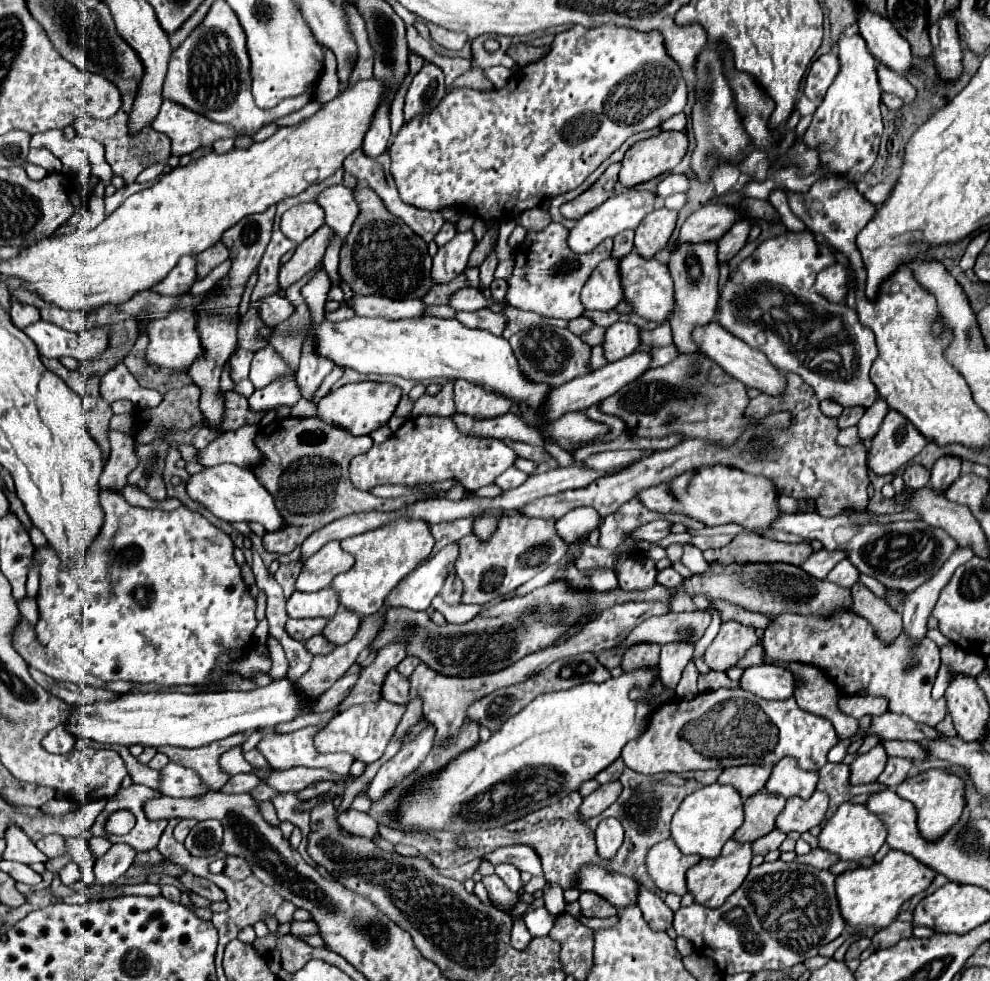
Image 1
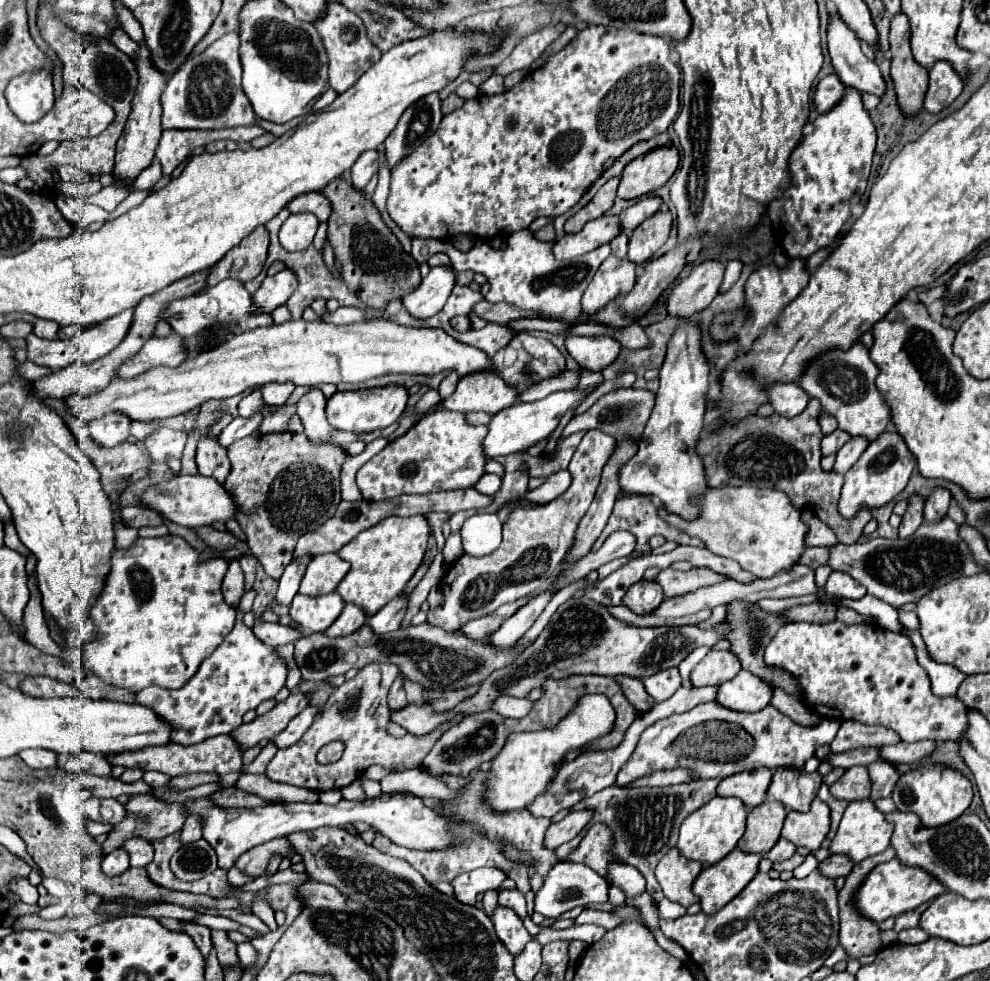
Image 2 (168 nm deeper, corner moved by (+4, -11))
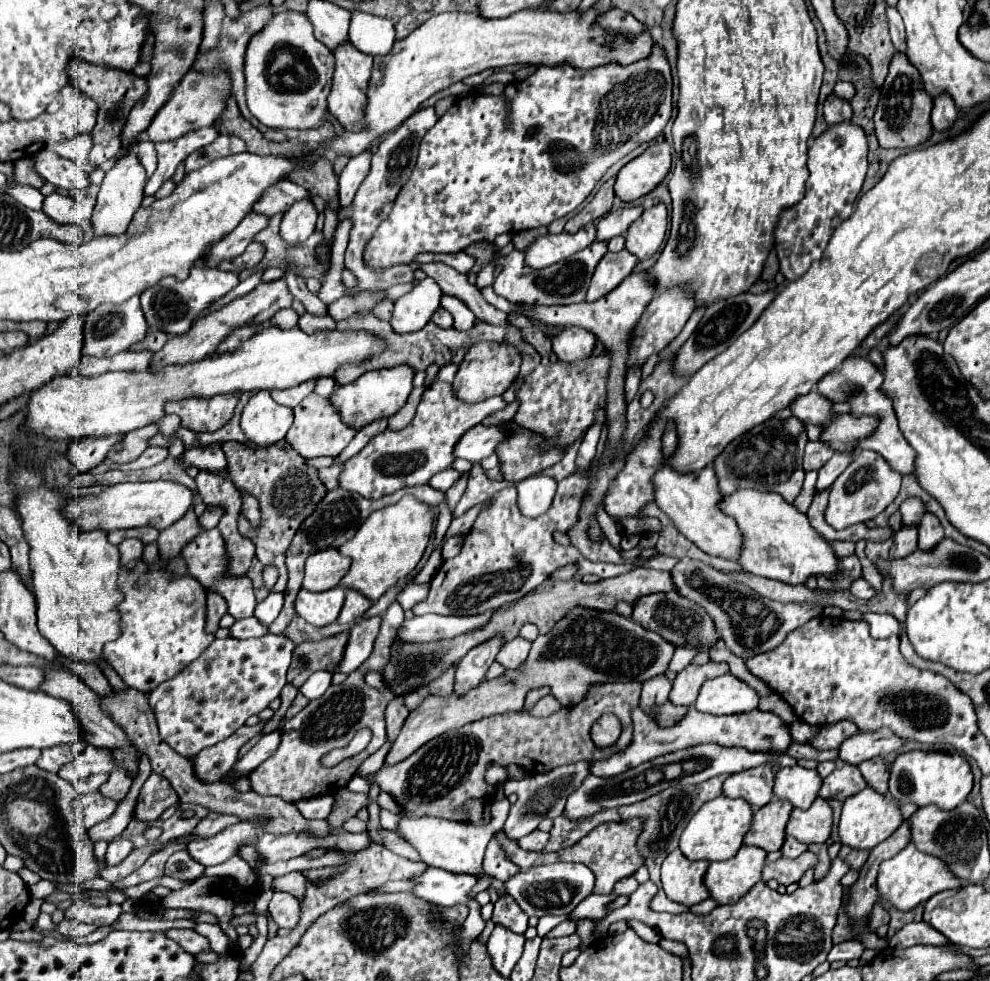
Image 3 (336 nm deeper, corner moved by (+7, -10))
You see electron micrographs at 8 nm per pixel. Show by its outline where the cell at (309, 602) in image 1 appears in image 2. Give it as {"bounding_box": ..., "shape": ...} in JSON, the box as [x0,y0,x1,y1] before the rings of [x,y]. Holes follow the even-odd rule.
{"bounding_box":[290,593,344,633],"shape":[[[338,593],[322,595],[322,597],[306,597],[296,595],[290,605],[290,617],[302,631],[316,633],[326,631],[342,613],[344,601]]]}

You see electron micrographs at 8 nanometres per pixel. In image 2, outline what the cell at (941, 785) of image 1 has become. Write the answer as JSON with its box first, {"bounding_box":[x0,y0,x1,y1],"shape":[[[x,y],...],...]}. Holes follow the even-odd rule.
{"bounding_box":[892,765,972,827],"shape":[[[924,765],[900,777],[892,791],[892,801],[898,811],[914,811],[924,827],[942,827],[958,819],[972,803],[972,783],[954,769],[942,765]]]}

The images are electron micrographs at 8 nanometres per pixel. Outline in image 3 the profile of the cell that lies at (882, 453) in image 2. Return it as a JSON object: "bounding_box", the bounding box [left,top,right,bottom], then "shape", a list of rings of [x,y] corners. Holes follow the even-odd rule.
{"bounding_box":[815,450,901,530],"shape":[[[861,450],[859,454],[855,454],[855,458],[851,458],[851,454],[833,454],[833,458],[829,462],[825,462],[825,466],[817,474],[819,474],[819,478],[815,482],[815,494],[827,490],[833,482],[833,486],[829,488],[825,522],[829,526],[833,526],[835,530],[843,530],[853,524],[875,518],[895,500],[895,496],[899,494],[899,486],[901,486],[901,474],[895,474],[887,466],[887,462],[883,462],[883,458],[879,458],[879,454],[875,454],[871,450]]]}

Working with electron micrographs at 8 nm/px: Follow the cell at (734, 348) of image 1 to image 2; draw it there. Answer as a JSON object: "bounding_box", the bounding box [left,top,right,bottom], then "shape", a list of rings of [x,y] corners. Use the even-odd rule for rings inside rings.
{"bounding_box":[766,383,808,417],"shape":[[[774,383],[766,387],[768,403],[778,415],[796,417],[808,405],[808,395],[796,383]]]}

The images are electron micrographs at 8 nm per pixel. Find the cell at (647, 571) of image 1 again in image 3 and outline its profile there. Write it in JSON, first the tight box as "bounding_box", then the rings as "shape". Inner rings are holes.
{"bounding_box":[633,590,721,650],"shape":[[[671,590],[667,594],[649,594],[647,598],[639,598],[639,602],[635,602],[633,608],[635,608],[633,610],[635,622],[639,622],[645,630],[659,634],[663,640],[667,640],[675,648],[687,646],[687,648],[695,648],[695,650],[699,650],[699,648],[711,650],[721,638],[715,628],[713,618],[701,606],[697,606],[695,602],[691,602],[689,598],[681,596],[675,590]]]}

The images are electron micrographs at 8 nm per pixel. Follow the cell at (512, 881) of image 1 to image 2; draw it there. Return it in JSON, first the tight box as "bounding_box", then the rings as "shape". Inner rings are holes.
{"bounding_box":[498,889,526,919],"shape":[[[518,889],[498,891],[498,905],[506,905],[506,907],[518,911],[518,915],[522,915],[522,919],[526,917],[526,899]]]}

